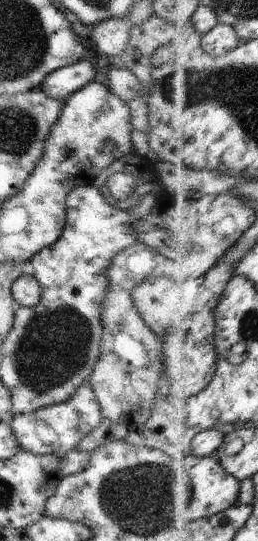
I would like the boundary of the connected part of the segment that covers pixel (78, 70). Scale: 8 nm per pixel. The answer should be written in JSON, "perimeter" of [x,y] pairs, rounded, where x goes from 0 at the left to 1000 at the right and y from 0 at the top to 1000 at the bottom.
{"perimeter":[[[322,109],[205,131],[198,139],[182,139],[151,163],[174,168],[182,179],[256,187],[283,172],[322,165],[337,153],[368,150],[376,135],[384,131],[364,116]]]}

